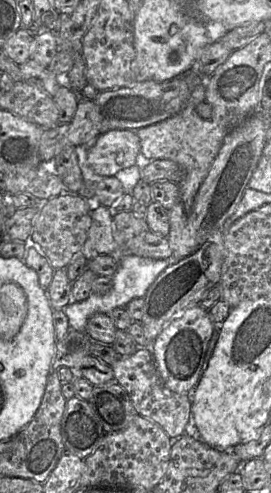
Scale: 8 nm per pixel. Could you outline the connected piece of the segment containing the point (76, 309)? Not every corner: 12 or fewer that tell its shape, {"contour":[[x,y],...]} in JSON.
{"contour":[[120,258],[113,287],[68,304],[71,330],[86,331],[96,313],[144,298],[169,266],[166,259]]}

